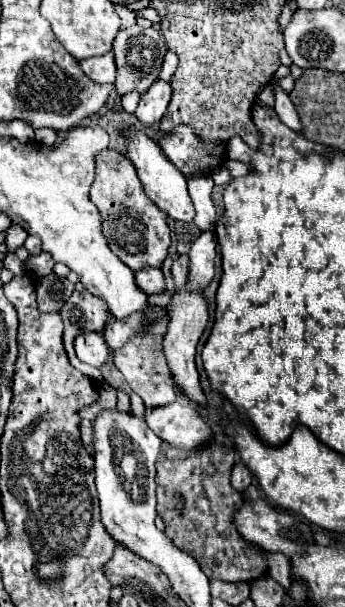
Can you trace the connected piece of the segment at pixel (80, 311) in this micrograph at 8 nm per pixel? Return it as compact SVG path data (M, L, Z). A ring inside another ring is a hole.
M86 289L74 291L72 297L60 309L60 315L64 321L62 343L64 343L68 361L72 367L76 367L84 375L88 375L90 365L78 361L78 357L74 355L74 337L82 331L100 331L108 321L108 305L106 305L106 301L98 299L96 295L92 295Z

